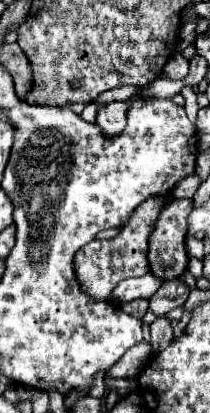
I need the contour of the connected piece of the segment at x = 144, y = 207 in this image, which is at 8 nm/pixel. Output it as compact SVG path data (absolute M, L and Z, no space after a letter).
M162 196L162 198L148 198L148 202L140 204L130 222L120 228L118 236L110 240L94 240L82 246L76 256L74 256L74 270L76 270L76 280L82 288L84 294L88 294L94 300L106 300L112 292L112 288L122 280L122 278L138 278L150 272L148 260L146 260L146 250L148 250L148 236L152 234L158 214L162 206L172 200L172 196Z

